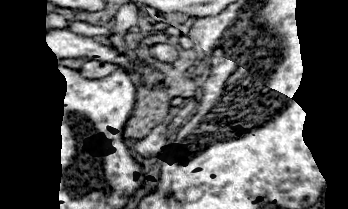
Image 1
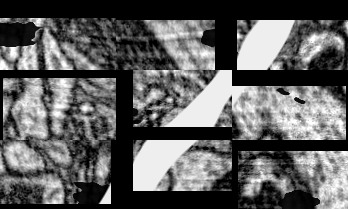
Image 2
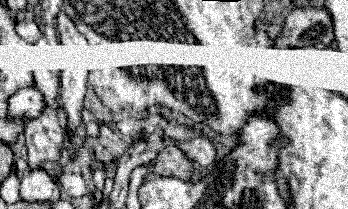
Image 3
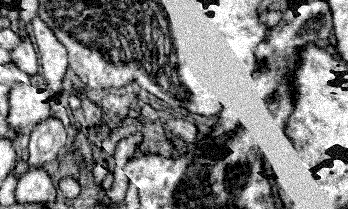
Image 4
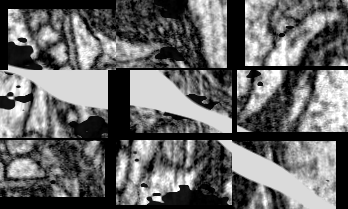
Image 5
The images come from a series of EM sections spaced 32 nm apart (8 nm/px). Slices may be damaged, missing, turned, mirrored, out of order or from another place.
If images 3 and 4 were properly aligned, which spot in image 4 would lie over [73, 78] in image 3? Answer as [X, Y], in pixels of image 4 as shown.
[54, 63]

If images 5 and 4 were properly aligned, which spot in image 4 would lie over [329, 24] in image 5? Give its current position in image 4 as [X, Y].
[311, 19]

